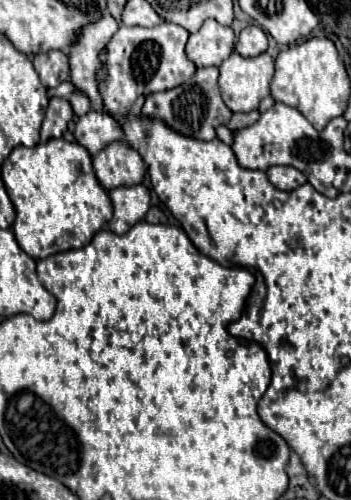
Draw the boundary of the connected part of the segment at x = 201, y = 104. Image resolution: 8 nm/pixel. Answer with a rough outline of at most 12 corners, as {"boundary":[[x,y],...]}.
{"boundary":[[218,68],[150,94],[142,114],[184,136],[212,140],[232,112]]}

